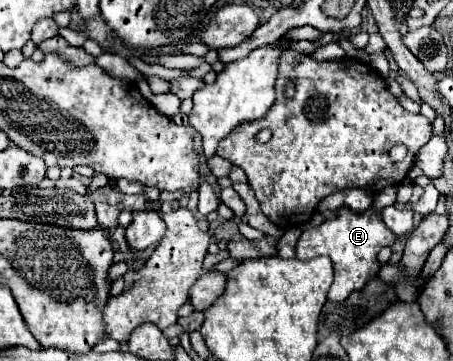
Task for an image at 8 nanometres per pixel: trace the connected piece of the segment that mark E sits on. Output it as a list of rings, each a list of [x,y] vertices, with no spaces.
[[[343,206],[337,210],[335,218],[325,220],[321,226],[303,230],[303,234],[297,240],[297,258],[299,260],[309,260],[313,256],[329,256],[333,260],[335,268],[335,280],[329,290],[329,300],[333,302],[343,302],[353,290],[363,288],[371,278],[377,276],[379,264],[377,264],[377,254],[383,246],[391,246],[397,240],[397,236],[385,226],[381,216],[369,208],[365,212],[353,212],[351,208]]]

